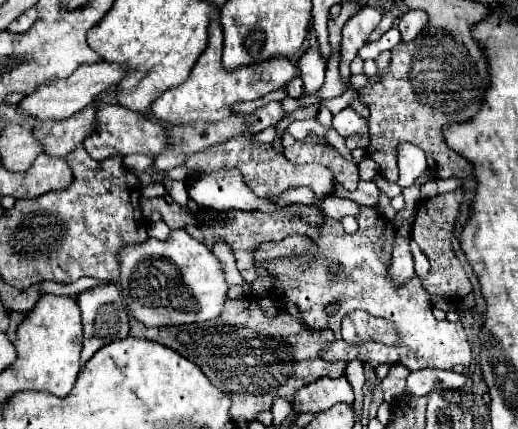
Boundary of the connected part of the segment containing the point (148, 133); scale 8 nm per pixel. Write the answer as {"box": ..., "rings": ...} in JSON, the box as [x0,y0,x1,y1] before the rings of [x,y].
{"box":[83,101,165,159],"rings":[[[103,101],[95,103],[95,131],[83,141],[87,153],[95,159],[107,159],[109,155],[133,155],[133,153],[143,153],[143,155],[159,155],[165,151],[165,125],[161,121],[149,121],[143,115],[129,111],[121,105],[107,105]]]}

